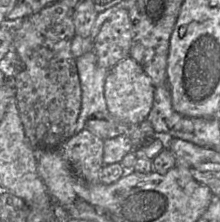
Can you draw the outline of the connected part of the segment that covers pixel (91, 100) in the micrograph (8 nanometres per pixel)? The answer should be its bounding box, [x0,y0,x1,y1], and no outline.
[74,51,109,133]

